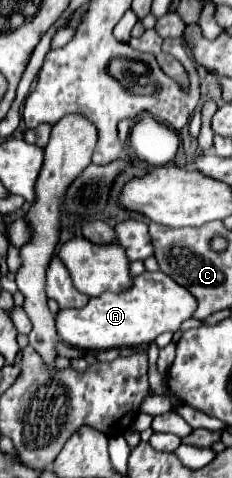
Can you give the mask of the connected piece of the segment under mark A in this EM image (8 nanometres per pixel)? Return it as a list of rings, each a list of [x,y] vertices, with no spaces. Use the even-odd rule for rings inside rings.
[[[143,272],[133,278],[131,290],[89,298],[89,304],[79,310],[59,310],[57,332],[63,342],[81,350],[111,350],[111,348],[137,348],[153,342],[163,332],[177,332],[197,308],[195,296],[181,284],[175,284],[163,272]]]

